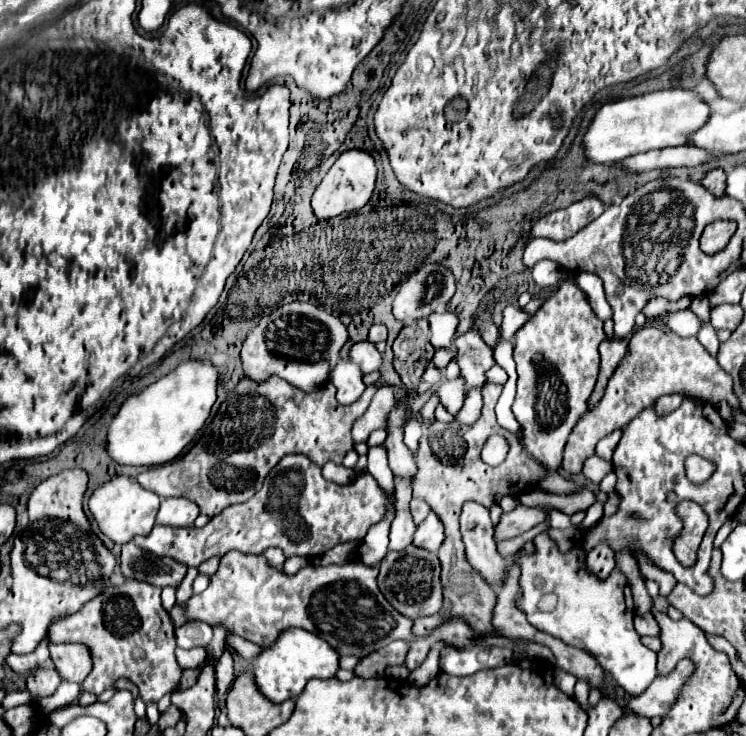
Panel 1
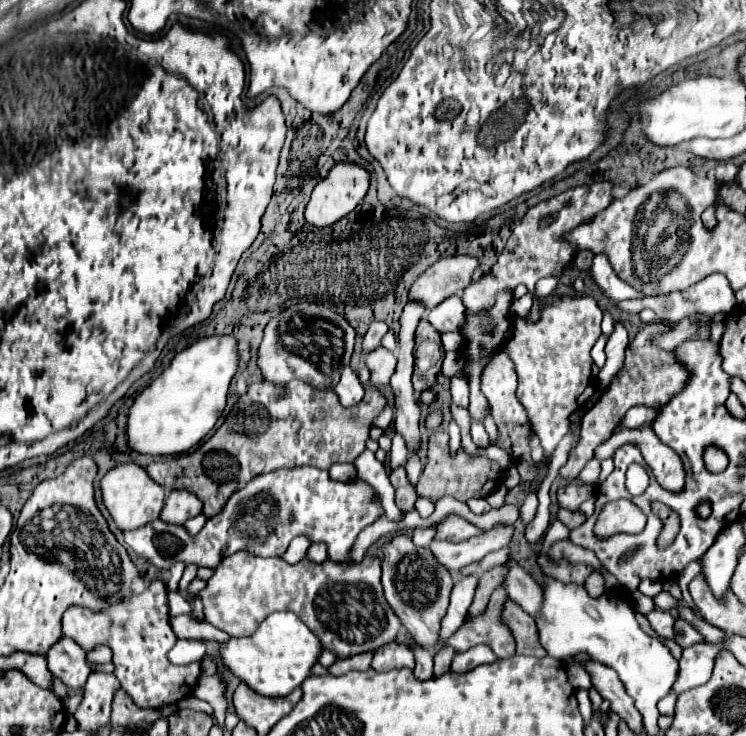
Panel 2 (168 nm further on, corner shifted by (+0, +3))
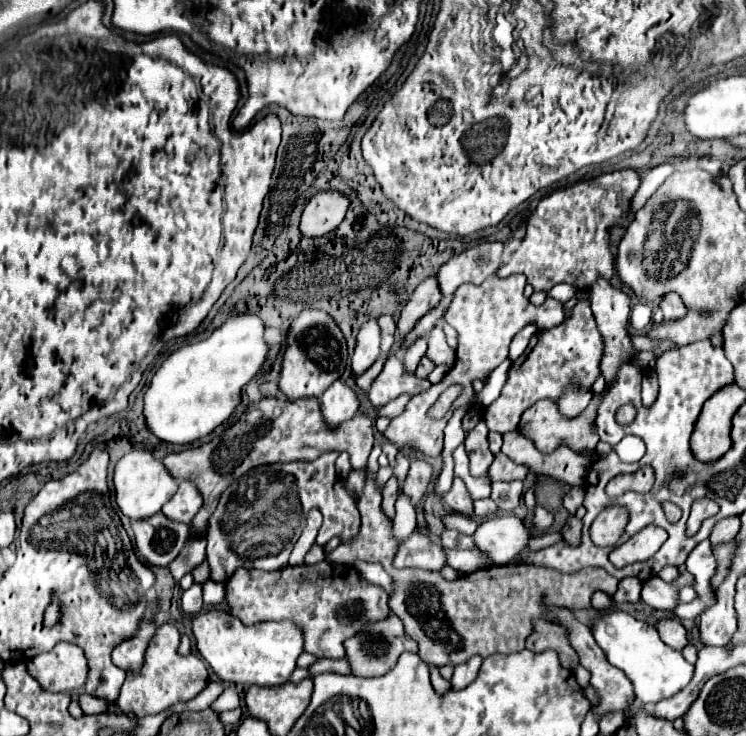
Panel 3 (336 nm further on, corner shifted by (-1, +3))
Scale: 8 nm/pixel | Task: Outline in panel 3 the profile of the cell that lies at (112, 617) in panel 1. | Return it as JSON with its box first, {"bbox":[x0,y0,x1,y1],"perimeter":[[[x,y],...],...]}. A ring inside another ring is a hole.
{"bbox":[117,626,207,718],"perimeter":[[[161,626],[157,634],[149,640],[149,646],[145,650],[145,662],[141,670],[129,670],[125,684],[121,686],[121,694],[117,698],[117,706],[125,712],[135,712],[139,718],[147,714],[159,714],[165,708],[173,706],[175,702],[187,702],[195,698],[205,686],[207,686],[207,666],[201,658],[195,654],[181,658],[177,656],[179,646],[179,630],[175,626]]]}

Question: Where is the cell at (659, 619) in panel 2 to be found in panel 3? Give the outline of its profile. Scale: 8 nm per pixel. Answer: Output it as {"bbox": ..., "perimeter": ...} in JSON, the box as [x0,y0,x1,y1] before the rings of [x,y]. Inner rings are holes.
{"bbox":[657,617,688,650],"perimeter":[[[676,617],[661,618],[657,622],[657,632],[661,634],[661,640],[673,650],[681,650],[688,644],[687,631]]]}

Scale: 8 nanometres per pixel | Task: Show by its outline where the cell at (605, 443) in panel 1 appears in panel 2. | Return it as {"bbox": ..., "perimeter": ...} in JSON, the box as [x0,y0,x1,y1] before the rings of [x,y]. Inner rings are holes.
{"bbox":[622,406,658,428],"perimeter":[[[634,406],[634,408],[630,408],[624,414],[622,426],[626,426],[626,428],[638,428],[642,424],[652,422],[656,418],[656,414],[658,414],[658,410],[652,408],[652,406]]]}

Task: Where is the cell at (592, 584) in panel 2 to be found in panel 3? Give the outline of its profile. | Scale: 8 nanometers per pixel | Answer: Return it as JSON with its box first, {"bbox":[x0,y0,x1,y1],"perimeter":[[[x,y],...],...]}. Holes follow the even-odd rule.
{"bbox":[591,592,611,610],"perimeter":[[[593,592],[591,606],[595,610],[605,610],[605,608],[609,608],[609,604],[611,604],[611,596],[609,594],[605,594],[605,592]]]}

